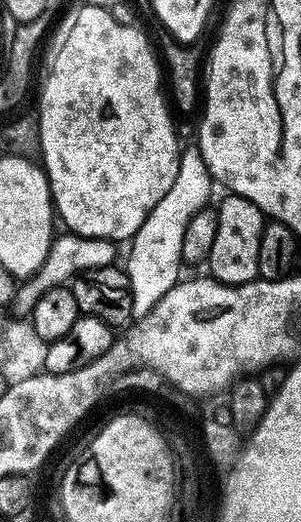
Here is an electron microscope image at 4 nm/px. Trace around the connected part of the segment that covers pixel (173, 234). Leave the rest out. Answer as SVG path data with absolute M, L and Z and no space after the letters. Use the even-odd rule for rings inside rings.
M185 147L180 154L174 186L166 190L162 202L158 202L158 206L150 210L146 222L142 222L130 241L132 250L128 254L126 271L132 291L133 317L150 314L156 303L181 279L182 237L186 235L186 226L190 226L190 220L209 207L208 199L212 196L212 188L214 189L214 181L199 147Z

